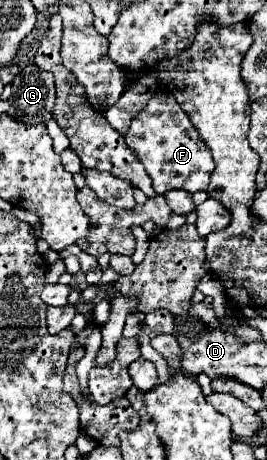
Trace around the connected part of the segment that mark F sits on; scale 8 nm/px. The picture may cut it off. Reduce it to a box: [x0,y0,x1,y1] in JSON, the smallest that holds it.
[124,94,212,194]

